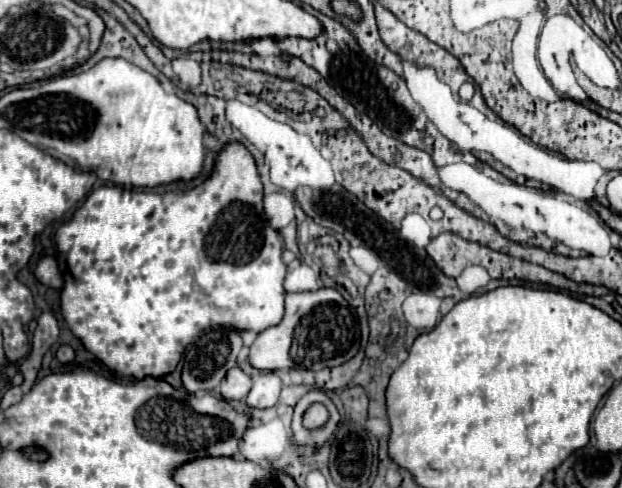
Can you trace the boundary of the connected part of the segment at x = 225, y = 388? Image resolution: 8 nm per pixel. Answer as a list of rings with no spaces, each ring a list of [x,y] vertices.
[[[237,366],[227,372],[227,376],[219,388],[219,392],[225,400],[245,400],[249,390],[251,390],[251,378]]]

